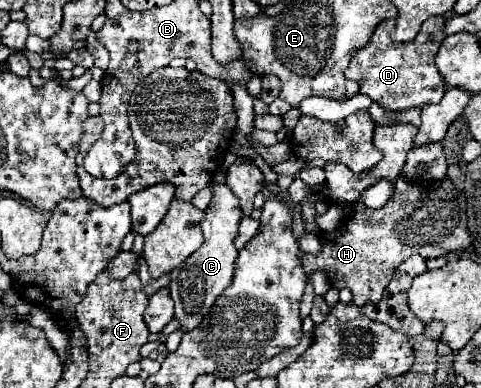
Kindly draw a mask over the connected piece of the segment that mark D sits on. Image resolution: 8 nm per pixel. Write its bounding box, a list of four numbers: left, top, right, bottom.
[345,17,445,111]

